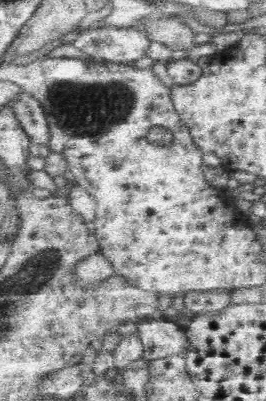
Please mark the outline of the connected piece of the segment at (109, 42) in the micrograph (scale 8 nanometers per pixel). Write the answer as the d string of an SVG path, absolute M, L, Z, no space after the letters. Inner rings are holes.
M91 21L89 27L84 31L81 31L75 39L73 39L73 50L74 52L85 52L87 55L91 55L96 61L103 62L117 62L117 63L134 63L137 64L137 59L147 56L147 50L149 48L150 42L147 39L146 34L141 32L136 27L131 28L118 28L115 26L103 26L98 22L98 26L91 26Z

